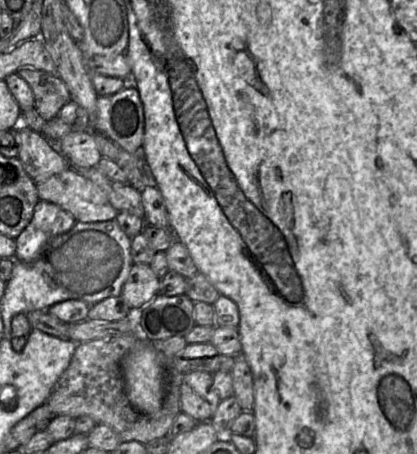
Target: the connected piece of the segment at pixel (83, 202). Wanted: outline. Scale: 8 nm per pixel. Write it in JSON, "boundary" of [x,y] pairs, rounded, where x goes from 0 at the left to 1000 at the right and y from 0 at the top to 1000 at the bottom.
{"boundary":[[[163,370],[108,399],[86,403],[94,441],[122,445],[170,471],[187,489],[242,489],[271,485],[283,465],[266,452],[249,421],[194,379]]]}

